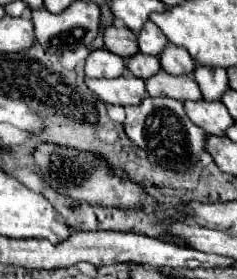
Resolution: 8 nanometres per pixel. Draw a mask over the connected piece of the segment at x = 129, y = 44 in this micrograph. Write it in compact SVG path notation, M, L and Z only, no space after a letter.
M109 25L103 31L103 41L105 41L105 49L127 59L131 57L131 53L137 53L139 47L135 45L135 33L129 31L127 27L117 27L117 25Z

